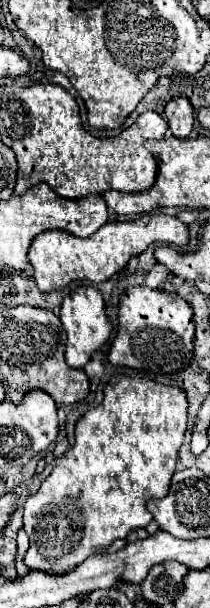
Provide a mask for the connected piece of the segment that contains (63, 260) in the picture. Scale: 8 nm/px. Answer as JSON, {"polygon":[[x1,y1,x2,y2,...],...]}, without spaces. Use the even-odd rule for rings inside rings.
{"polygon":[[148,212,136,220,106,222,96,234,78,238,64,230,46,230,32,240,28,258,34,268,34,280,42,292,58,290,74,280,90,280,94,284,108,280,120,272,132,256,142,254,150,244,174,244,174,240,188,240,188,226,176,216]]}

